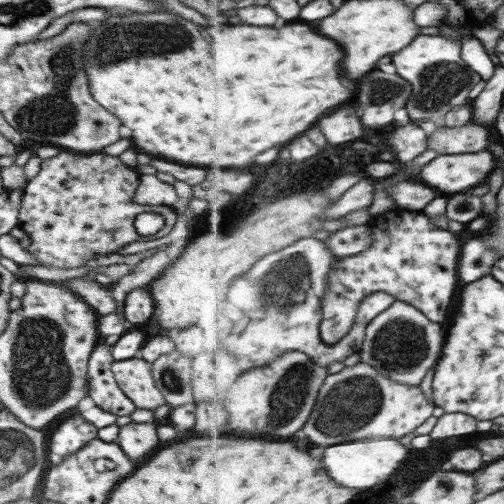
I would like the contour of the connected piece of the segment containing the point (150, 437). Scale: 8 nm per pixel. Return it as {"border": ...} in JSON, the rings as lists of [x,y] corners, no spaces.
{"border":[[[130,423],[119,427],[118,446],[135,463],[146,460],[160,444],[154,423]]]}

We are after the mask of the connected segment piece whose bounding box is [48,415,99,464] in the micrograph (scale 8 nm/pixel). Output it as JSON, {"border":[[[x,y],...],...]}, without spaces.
{"border":[[[81,415],[68,417],[50,436],[50,448],[48,448],[50,464],[57,464],[64,457],[74,454],[88,442],[96,439],[98,429]]]}

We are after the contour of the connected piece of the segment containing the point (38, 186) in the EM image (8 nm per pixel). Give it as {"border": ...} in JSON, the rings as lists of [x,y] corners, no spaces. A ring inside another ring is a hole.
{"border":[[[61,150],[61,152],[52,158],[44,159],[41,164],[41,170],[38,176],[34,176],[32,180],[28,182],[23,188],[23,197],[20,207],[20,212],[18,215],[19,223],[18,227],[22,228],[24,232],[29,236],[31,244],[25,249],[31,252],[35,256],[35,264],[40,266],[47,266],[48,268],[78,268],[78,266],[83,266],[86,264],[94,264],[95,260],[100,256],[106,256],[106,254],[116,253],[119,248],[126,246],[132,242],[136,241],[150,241],[158,240],[167,234],[174,228],[177,221],[177,212],[172,208],[172,206],[158,206],[158,205],[141,205],[134,202],[134,195],[136,189],[138,189],[138,184],[140,183],[140,174],[133,167],[129,167],[120,161],[119,157],[110,156],[104,152],[83,154],[69,152],[68,150]],[[143,212],[153,212],[156,214],[161,214],[165,220],[164,226],[152,236],[140,236],[138,231],[134,228],[134,223],[136,216],[142,214]]]}

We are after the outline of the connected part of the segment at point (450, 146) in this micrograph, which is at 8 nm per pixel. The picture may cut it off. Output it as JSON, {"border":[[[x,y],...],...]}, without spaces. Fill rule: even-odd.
{"border":[[[468,124],[462,128],[438,128],[430,136],[430,150],[442,154],[464,154],[464,152],[482,152],[488,150],[490,128],[482,124]]]}

